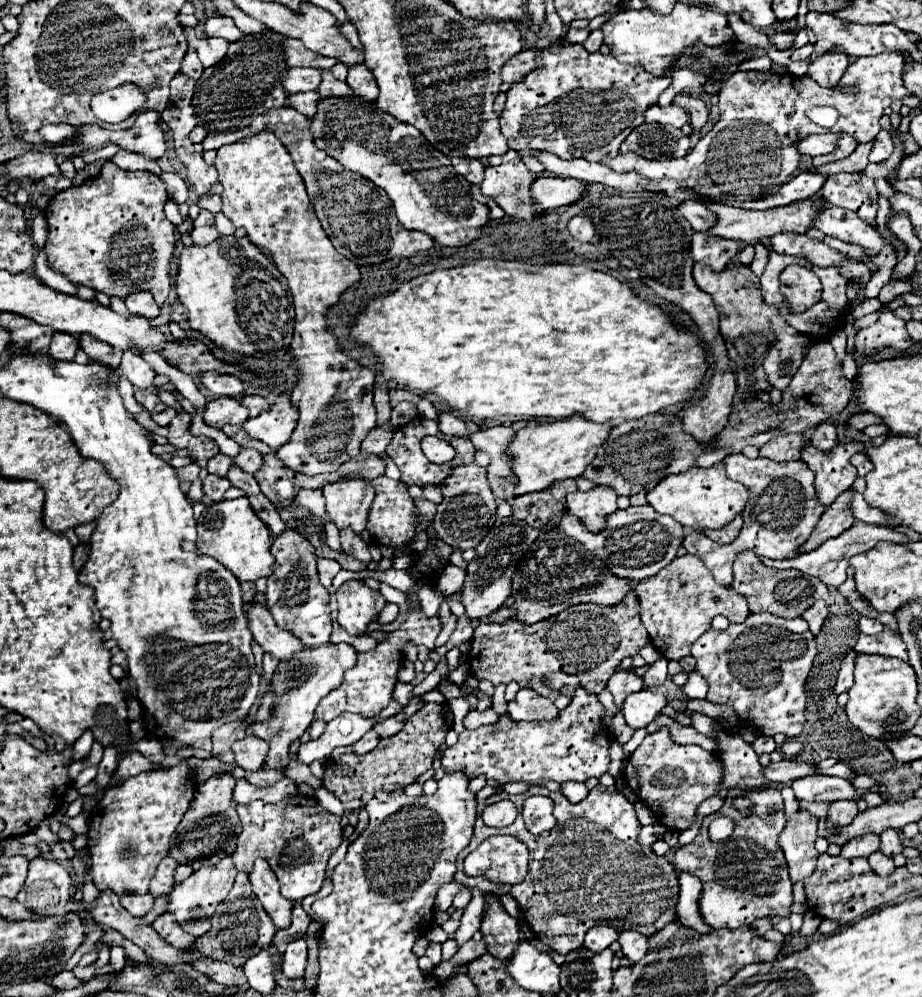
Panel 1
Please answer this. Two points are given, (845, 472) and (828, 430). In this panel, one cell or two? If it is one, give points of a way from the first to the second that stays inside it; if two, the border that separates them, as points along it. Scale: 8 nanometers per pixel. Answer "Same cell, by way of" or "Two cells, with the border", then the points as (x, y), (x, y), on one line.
Two cells, with the border (816, 426), (815, 432), (811, 437), (811, 443), (819, 451), (832, 452), (839, 443)

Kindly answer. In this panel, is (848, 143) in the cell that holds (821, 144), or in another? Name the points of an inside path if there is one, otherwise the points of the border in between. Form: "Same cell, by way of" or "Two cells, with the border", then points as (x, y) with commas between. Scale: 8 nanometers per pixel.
Two cells, with the border (813, 157), (833, 153), (833, 151), (835, 151), (835, 149), (837, 148), (840, 138), (842, 138), (843, 135)

